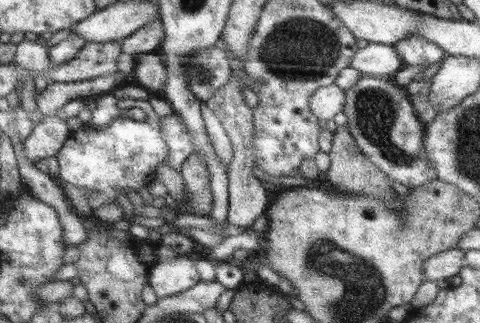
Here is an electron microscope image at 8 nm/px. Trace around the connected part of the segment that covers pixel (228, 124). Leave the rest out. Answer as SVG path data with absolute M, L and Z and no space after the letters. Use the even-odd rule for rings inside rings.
M231 73L229 78L227 83L205 103L226 132L233 154L232 160L227 166L228 215L226 215L226 222L236 227L246 228L251 227L252 221L256 217L265 214L268 207L266 203L269 202L266 191L260 184L261 181L252 173L255 166L254 153L252 153L252 109L242 99L240 78L234 73Z

